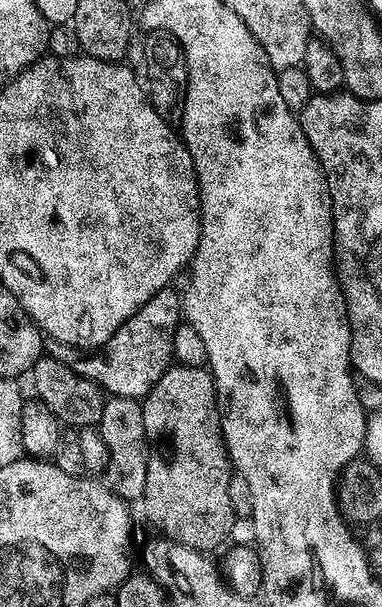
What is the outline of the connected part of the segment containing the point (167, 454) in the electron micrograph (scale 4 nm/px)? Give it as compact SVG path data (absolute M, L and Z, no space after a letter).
M175 363L166 369L165 374L152 386L150 393L141 401L142 413L144 414L144 430L146 431L146 442L148 445L148 478L144 478L144 494L140 501L141 507L146 507L146 516L159 528L163 537L180 542L184 546L196 549L197 552L207 554L213 553L213 548L218 548L229 541L232 522L236 519L232 510L232 498L228 498L228 482L232 475L230 455L226 453L226 443L222 437L222 414L218 410L218 391L214 389L214 375L210 373L209 367L186 366Z

